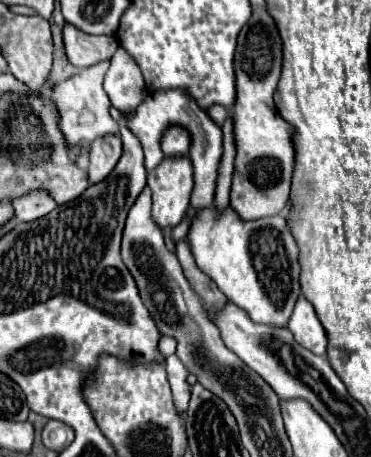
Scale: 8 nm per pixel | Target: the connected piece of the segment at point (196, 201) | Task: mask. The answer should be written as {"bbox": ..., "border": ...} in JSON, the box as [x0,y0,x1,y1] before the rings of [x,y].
{"bbox":[128,89,222,211],"border":[[[172,89],[172,91],[158,91],[158,93],[150,93],[136,109],[136,115],[128,121],[128,129],[138,137],[142,151],[144,151],[144,167],[146,171],[152,171],[156,168],[164,158],[160,141],[162,133],[166,131],[166,127],[170,125],[180,125],[184,129],[188,129],[190,133],[190,163],[194,169],[194,191],[190,197],[190,209],[192,211],[200,211],[200,209],[208,209],[212,207],[214,201],[214,185],[216,185],[216,169],[218,169],[218,161],[222,155],[222,129],[216,127],[210,119],[208,113],[202,111],[200,107],[196,107],[196,103],[192,99],[188,99],[188,95],[184,95],[184,91],[180,89]]]}

